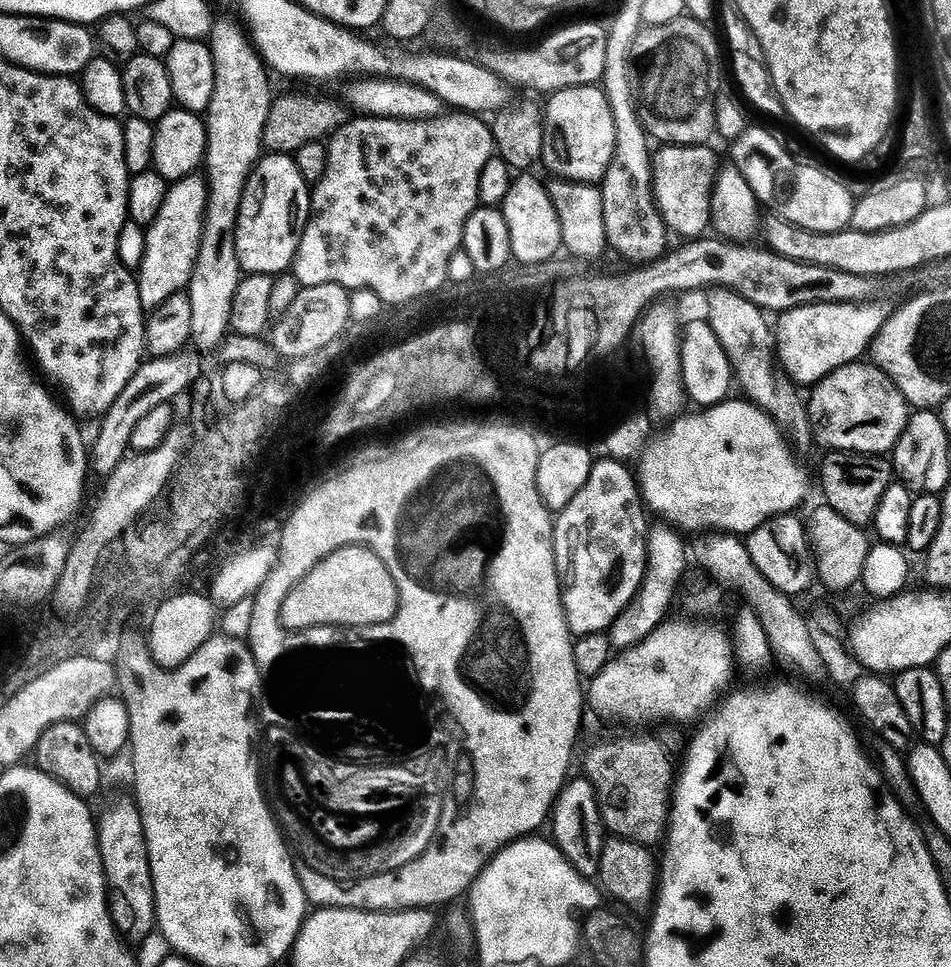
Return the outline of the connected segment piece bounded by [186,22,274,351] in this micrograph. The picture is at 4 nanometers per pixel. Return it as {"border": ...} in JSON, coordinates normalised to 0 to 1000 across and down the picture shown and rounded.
{"border":[[[231,23],[226,26],[221,38],[225,60],[225,101],[217,117],[218,218],[215,224],[215,249],[210,252],[202,293],[196,302],[203,321],[200,352],[211,363],[227,359],[242,343],[240,330],[244,324],[244,309],[254,289],[254,278],[248,266],[250,217],[254,213],[259,188],[275,160],[280,122],[288,102],[286,87],[282,84],[283,71],[262,38],[253,33],[242,25]]]}

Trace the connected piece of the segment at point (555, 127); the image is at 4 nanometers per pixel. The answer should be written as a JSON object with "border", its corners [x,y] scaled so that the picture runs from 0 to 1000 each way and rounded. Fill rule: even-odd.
{"border":[[[612,89],[611,91],[596,91],[590,95],[581,95],[575,100],[576,112],[571,113],[572,117],[572,160],[570,162],[571,173],[576,173],[581,183],[601,187],[608,190],[620,190],[624,192],[630,191],[635,181],[638,178],[638,173],[641,172],[642,163],[646,161],[647,155],[647,126],[646,118],[642,117],[641,105],[638,104],[638,98],[631,89]]]}

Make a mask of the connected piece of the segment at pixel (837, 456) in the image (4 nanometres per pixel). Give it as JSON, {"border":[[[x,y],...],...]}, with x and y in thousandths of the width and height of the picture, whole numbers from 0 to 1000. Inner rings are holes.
{"border":[[[872,466],[871,472],[862,480],[862,505],[866,508],[865,520],[872,525],[881,527],[890,540],[898,540],[905,544],[913,544],[920,539],[923,519],[927,519],[927,511],[940,498],[940,485],[930,472],[912,472],[905,467],[877,467]]]}

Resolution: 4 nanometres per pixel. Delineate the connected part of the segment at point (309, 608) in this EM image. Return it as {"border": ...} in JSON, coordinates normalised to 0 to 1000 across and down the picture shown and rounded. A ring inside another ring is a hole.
{"border":[[[379,564],[362,566],[339,578],[327,592],[304,612],[295,629],[300,653],[331,647],[372,647],[407,645],[416,637],[421,616],[410,589],[400,577]]]}

